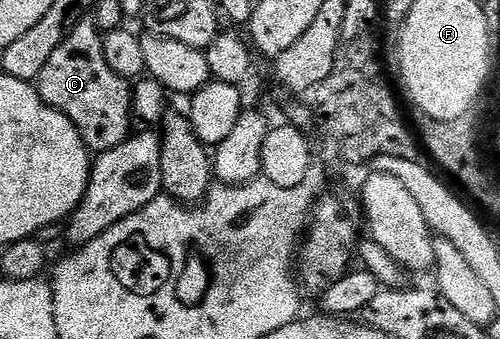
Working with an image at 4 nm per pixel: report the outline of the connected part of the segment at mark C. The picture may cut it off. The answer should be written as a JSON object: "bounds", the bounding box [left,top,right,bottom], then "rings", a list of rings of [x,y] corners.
{"bounds":[36,20,132,155],"rings":[[[93,20],[79,21],[64,43],[52,51],[52,59],[48,59],[36,82],[43,103],[63,113],[77,127],[82,142],[94,155],[112,151],[132,133],[132,85],[108,67],[102,38]]]}

